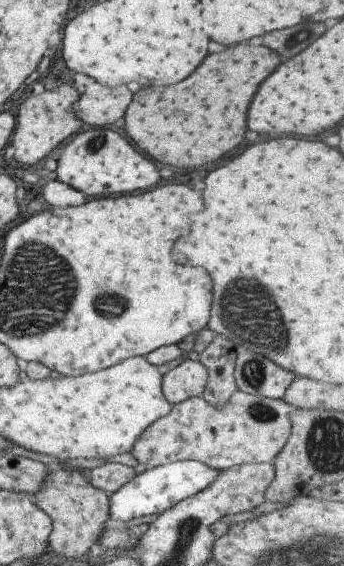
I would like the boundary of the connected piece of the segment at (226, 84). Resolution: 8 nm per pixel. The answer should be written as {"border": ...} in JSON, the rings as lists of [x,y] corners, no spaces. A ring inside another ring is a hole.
{"border":[[[237,43],[233,47],[225,47],[225,51],[221,51],[221,53],[209,53],[201,61],[201,65],[187,79],[183,79],[175,85],[169,85],[169,87],[141,87],[133,95],[129,107],[125,110],[125,131],[130,139],[139,143],[141,147],[153,147],[153,143],[155,143],[153,133],[157,137],[159,131],[165,131],[169,135],[169,143],[171,143],[165,149],[165,155],[169,159],[153,159],[157,163],[171,165],[171,167],[181,167],[181,169],[201,167],[205,163],[213,163],[219,157],[223,157],[225,153],[231,153],[243,141],[247,105],[249,105],[257,85],[267,75],[271,75],[271,71],[277,67],[277,63],[279,63],[279,57],[263,45]]]}

